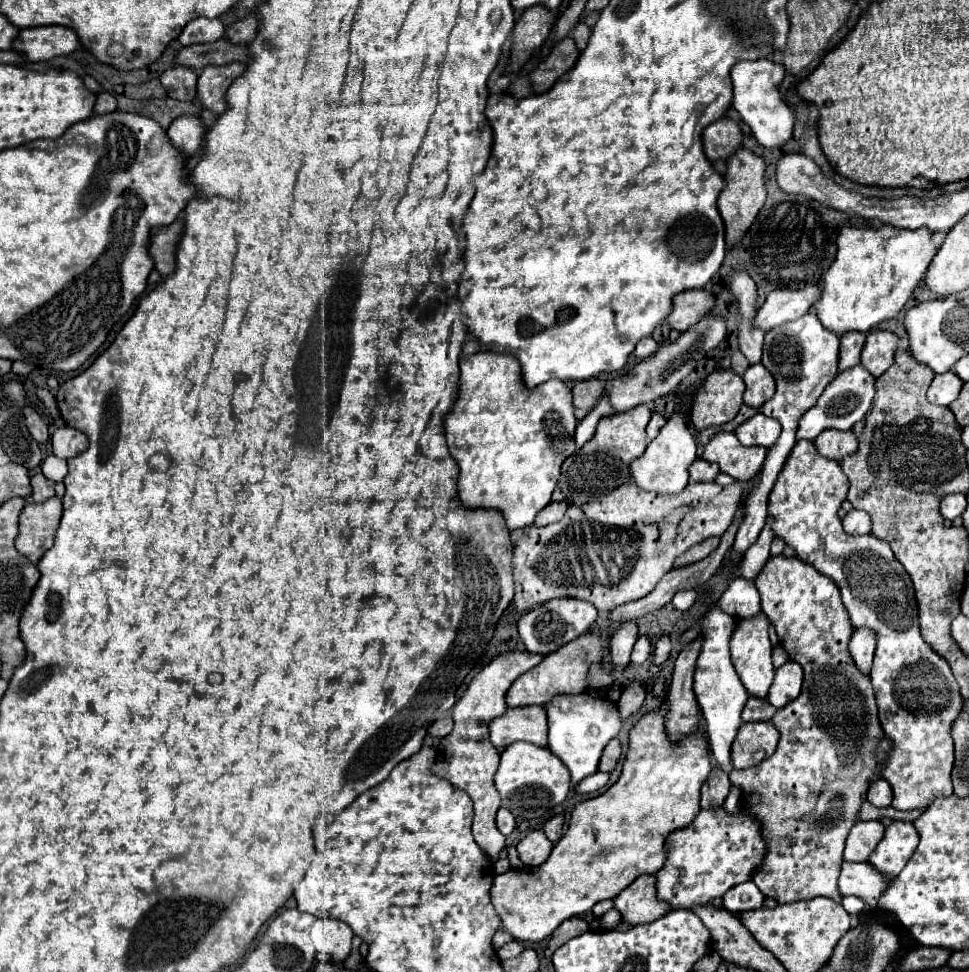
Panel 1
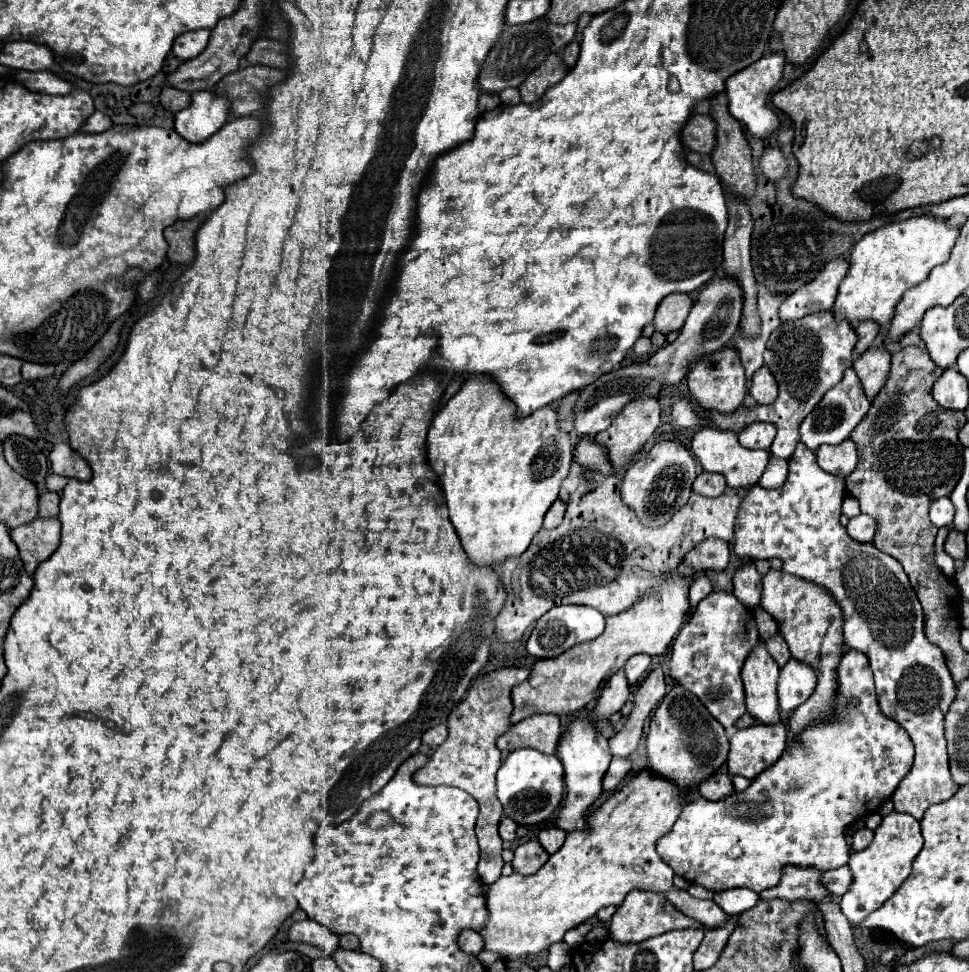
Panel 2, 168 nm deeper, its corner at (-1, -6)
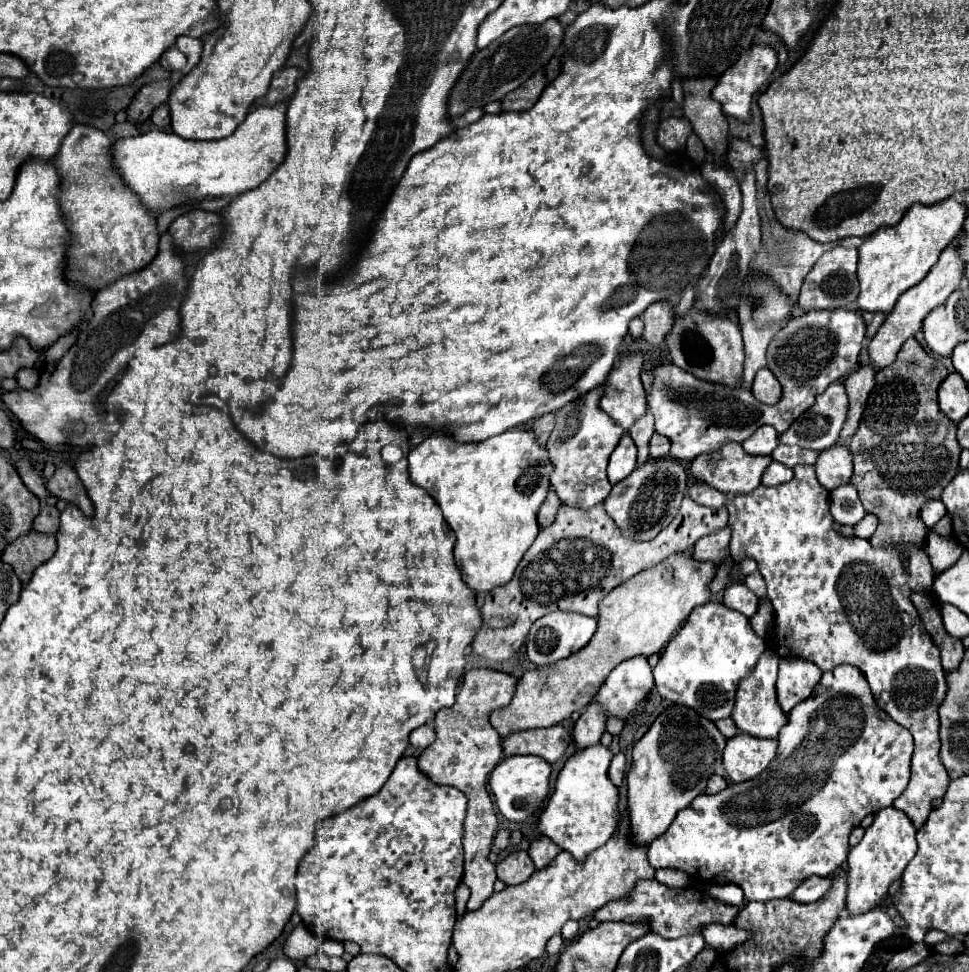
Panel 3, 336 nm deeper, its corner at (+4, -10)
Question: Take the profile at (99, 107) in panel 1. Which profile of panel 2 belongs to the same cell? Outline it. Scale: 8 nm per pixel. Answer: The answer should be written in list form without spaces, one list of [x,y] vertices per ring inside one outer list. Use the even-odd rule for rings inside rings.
[[[96,110],[96,112],[94,112],[94,114],[84,122],[82,132],[104,132],[104,130],[108,130],[110,126],[112,126],[110,116],[106,116],[104,112]]]

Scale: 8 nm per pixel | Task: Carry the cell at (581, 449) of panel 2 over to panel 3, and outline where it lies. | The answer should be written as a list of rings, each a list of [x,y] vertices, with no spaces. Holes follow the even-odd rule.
[[[623,434],[621,442],[617,444],[617,448],[611,454],[609,460],[609,482],[617,484],[621,478],[627,478],[631,474],[631,470],[635,470],[635,442],[631,440],[629,434]]]

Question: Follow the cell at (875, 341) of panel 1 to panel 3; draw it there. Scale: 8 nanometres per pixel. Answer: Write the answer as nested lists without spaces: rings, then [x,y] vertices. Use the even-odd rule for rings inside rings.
[[[863,366],[857,372],[849,374],[845,380],[845,390],[849,396],[849,416],[845,420],[845,428],[841,430],[841,440],[837,444],[845,444],[857,432],[861,414],[867,404],[867,396],[875,386],[875,370],[871,366]]]

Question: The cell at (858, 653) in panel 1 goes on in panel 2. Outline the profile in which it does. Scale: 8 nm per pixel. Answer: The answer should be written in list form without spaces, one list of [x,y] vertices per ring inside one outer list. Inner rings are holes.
[[[846,650],[838,666],[838,704],[832,708],[828,722],[808,728],[802,740],[792,744],[784,756],[768,770],[764,770],[744,792],[734,792],[726,800],[710,802],[694,796],[678,816],[672,830],[656,844],[660,858],[674,870],[676,876],[700,884],[712,892],[730,888],[750,888],[762,892],[778,884],[784,864],[800,868],[814,866],[818,870],[832,870],[848,864],[850,850],[844,840],[844,828],[864,814],[874,814],[878,804],[892,796],[900,780],[908,774],[914,760],[912,740],[902,728],[886,718],[876,700],[874,680],[866,654]]]

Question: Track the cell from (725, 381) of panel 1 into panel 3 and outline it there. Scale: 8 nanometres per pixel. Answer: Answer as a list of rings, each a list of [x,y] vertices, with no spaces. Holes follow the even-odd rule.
[[[691,308],[685,316],[675,318],[671,332],[665,336],[665,344],[673,364],[697,378],[737,386],[743,376],[743,340],[739,326],[721,316],[711,316],[707,310]]]

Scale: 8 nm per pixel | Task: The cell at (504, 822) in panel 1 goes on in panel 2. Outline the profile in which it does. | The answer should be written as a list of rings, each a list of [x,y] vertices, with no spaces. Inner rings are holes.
[[[504,816],[500,820],[500,838],[502,840],[514,840],[516,838],[516,830],[518,830],[518,824],[514,820],[510,820],[508,816]]]

